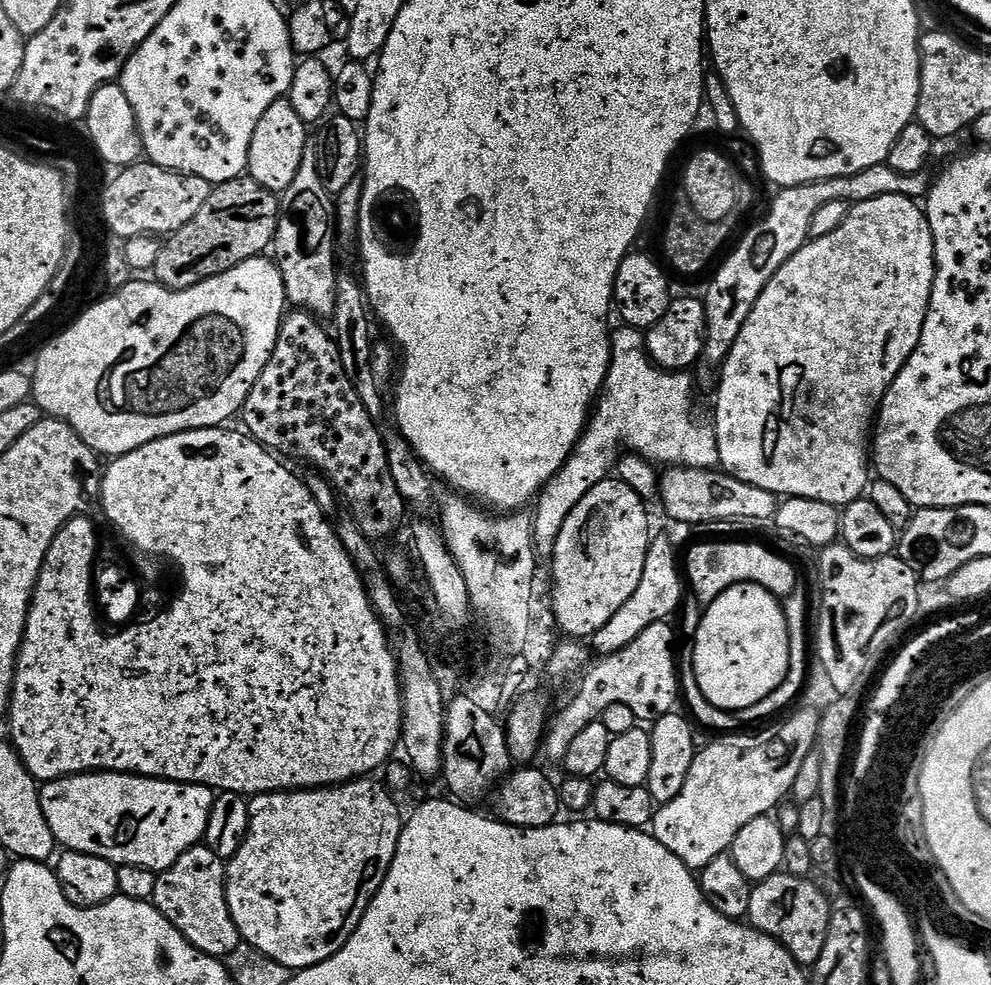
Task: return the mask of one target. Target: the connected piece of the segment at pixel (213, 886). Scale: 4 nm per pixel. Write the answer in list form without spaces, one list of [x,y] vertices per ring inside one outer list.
[[[201,842],[195,848],[186,850],[182,854],[182,858],[178,858],[178,862],[174,862],[174,866],[170,866],[164,872],[159,873],[156,877],[156,885],[154,886],[154,894],[151,903],[162,915],[179,930],[200,952],[205,952],[208,956],[223,958],[230,954],[230,950],[234,950],[240,945],[240,931],[238,926],[234,926],[234,918],[230,914],[230,906],[228,905],[228,886],[226,883],[226,864],[218,858],[218,854],[214,854],[214,850],[210,850],[208,845]]]

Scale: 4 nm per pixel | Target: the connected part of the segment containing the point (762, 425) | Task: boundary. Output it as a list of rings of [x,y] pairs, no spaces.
[[[886,194],[870,202],[851,205],[846,222],[842,222],[842,226],[838,226],[834,234],[826,234],[826,238],[809,240],[798,250],[798,254],[791,256],[782,265],[778,274],[774,274],[774,278],[770,278],[758,302],[754,302],[754,310],[750,310],[750,318],[746,318],[742,326],[742,334],[738,334],[730,354],[724,359],[718,372],[720,385],[716,388],[714,427],[721,469],[731,472],[734,478],[750,486],[770,490],[777,498],[789,496],[814,498],[818,502],[843,506],[865,495],[870,484],[870,433],[873,431],[874,421],[884,395],[894,382],[894,378],[898,378],[902,366],[906,366],[910,354],[914,354],[922,338],[922,326],[926,322],[930,294],[936,277],[936,251],[930,222],[925,209],[921,205],[919,208],[916,204],[919,203],[911,196]]]

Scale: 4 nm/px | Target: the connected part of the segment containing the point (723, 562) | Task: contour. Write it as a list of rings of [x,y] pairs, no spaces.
[[[720,540],[717,544],[696,544],[688,552],[688,574],[686,570],[686,580],[696,591],[695,599],[701,605],[707,606],[712,603],[718,594],[722,594],[730,586],[735,584],[757,584],[766,591],[773,592],[777,598],[786,598],[791,592],[797,591],[796,568],[784,556],[779,556],[776,552],[771,552],[764,544],[747,544],[744,540]]]

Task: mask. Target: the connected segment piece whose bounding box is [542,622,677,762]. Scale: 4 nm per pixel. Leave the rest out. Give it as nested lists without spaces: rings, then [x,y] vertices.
[[[663,622],[642,630],[630,646],[618,650],[618,654],[599,657],[600,665],[596,668],[596,676],[588,672],[580,680],[576,693],[568,700],[568,705],[560,713],[551,717],[546,729],[543,755],[556,762],[566,758],[566,750],[570,750],[570,742],[586,730],[595,720],[601,719],[610,706],[630,706],[634,710],[637,721],[655,722],[665,714],[673,711],[676,705],[676,656],[672,653],[671,623]]]

